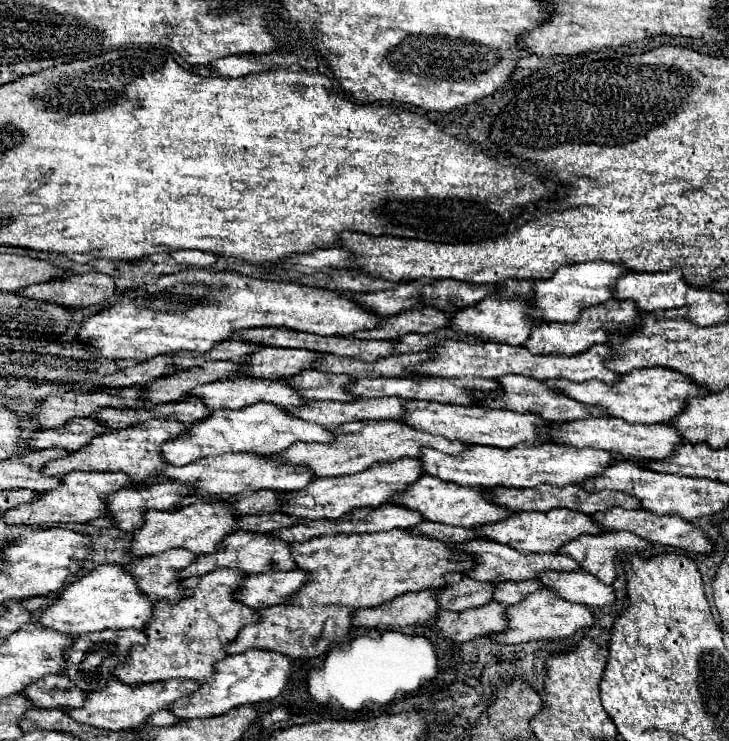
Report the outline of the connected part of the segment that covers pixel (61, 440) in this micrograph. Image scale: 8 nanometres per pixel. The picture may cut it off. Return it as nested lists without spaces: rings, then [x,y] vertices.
[[[92,417],[70,419],[62,427],[34,431],[28,439],[28,447],[30,449],[58,447],[58,449],[66,449],[66,451],[78,451],[78,447],[84,447],[84,443],[88,443],[88,439],[92,439],[104,431],[106,429]]]

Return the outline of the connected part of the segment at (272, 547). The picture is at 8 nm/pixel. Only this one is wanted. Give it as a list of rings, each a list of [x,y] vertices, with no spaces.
[[[234,531],[224,537],[224,541],[218,545],[214,553],[208,555],[198,555],[184,571],[178,571],[178,579],[188,579],[188,577],[198,577],[204,573],[210,573],[214,569],[238,569],[244,575],[250,573],[268,573],[268,571],[292,571],[296,565],[292,563],[292,553],[288,551],[286,543],[280,543],[272,539],[270,535],[262,533],[246,533],[246,531]]]

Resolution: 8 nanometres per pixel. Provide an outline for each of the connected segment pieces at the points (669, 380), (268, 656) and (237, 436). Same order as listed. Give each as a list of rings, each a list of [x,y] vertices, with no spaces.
[[[662,367],[652,369],[634,369],[626,375],[620,375],[614,383],[602,383],[602,381],[584,381],[574,383],[568,379],[552,379],[548,381],[548,387],[552,391],[558,391],[570,399],[576,399],[584,405],[600,407],[610,417],[624,419],[626,423],[668,423],[672,417],[676,417],[686,403],[686,397],[706,395],[704,387],[696,387],[696,383],[688,383],[682,375],[676,375],[676,371],[668,371]]]
[[[252,649],[240,655],[228,655],[214,665],[214,675],[208,683],[200,685],[192,695],[186,699],[178,699],[172,703],[170,711],[178,719],[204,719],[212,715],[224,715],[226,711],[240,707],[240,705],[254,705],[260,701],[270,701],[280,695],[288,683],[292,665],[286,655],[274,651],[260,651]]]
[[[254,403],[250,407],[236,409],[236,411],[232,411],[232,409],[212,411],[206,419],[186,427],[184,435],[180,435],[176,439],[168,439],[162,445],[160,455],[170,465],[180,467],[180,465],[192,463],[196,459],[202,459],[204,455],[224,455],[224,453],[276,455],[298,441],[324,443],[324,441],[332,441],[332,439],[334,439],[334,435],[326,427],[320,427],[314,423],[304,423],[302,419],[288,415],[284,409],[276,407],[274,403]]]

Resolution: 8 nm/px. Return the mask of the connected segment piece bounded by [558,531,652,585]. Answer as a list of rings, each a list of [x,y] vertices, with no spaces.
[[[628,531],[580,535],[558,549],[560,555],[572,557],[582,571],[594,575],[604,585],[612,585],[616,579],[616,557],[620,553],[640,553],[652,545]]]

